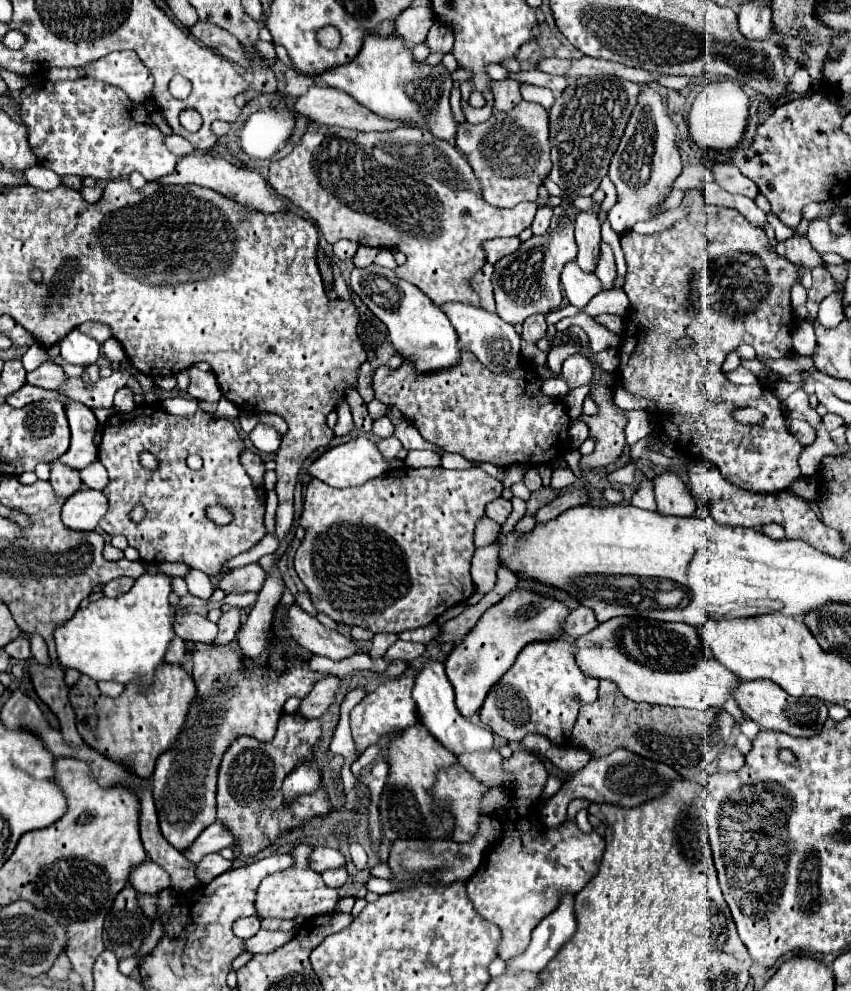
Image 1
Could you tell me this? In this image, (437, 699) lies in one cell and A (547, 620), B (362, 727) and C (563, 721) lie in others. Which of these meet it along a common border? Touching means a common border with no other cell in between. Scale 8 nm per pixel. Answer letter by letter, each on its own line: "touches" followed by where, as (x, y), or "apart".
A: touches (454, 692)
B: touches (414, 699)
C: touches (486, 727)

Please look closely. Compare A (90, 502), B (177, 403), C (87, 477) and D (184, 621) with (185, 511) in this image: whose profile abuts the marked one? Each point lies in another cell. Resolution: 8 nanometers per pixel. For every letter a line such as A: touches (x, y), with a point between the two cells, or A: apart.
A: touches (107, 506)
B: touches (175, 414)
C: touches (106, 470)
D: apart

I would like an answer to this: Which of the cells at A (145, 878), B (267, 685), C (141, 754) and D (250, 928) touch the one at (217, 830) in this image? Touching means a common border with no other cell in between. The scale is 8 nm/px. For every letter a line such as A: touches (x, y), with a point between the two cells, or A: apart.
A: apart
B: touches (198, 836)
C: apart
D: apart

